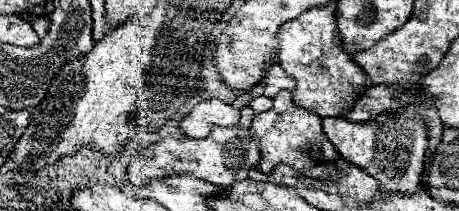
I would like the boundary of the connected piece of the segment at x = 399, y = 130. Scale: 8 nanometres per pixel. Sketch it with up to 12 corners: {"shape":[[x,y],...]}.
{"shape":[[412,108],[368,124],[324,118],[338,154],[414,194],[428,150]]}

